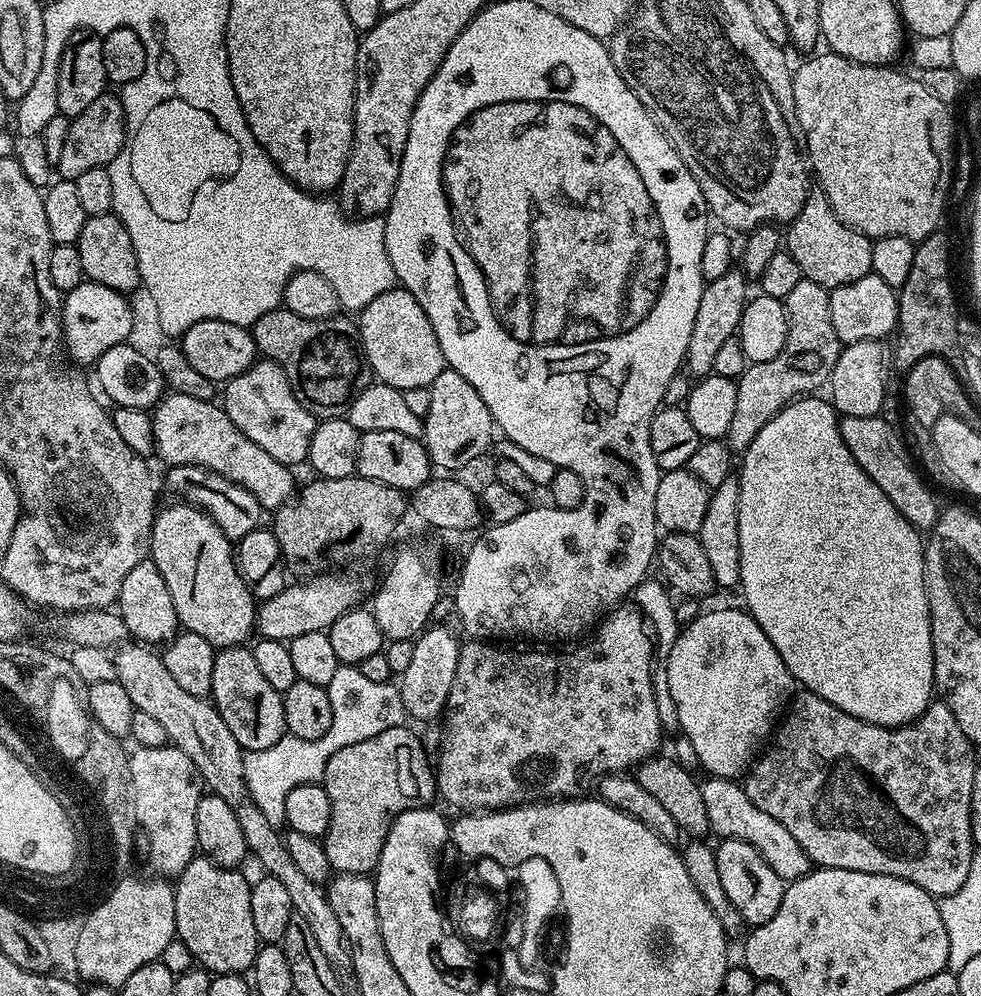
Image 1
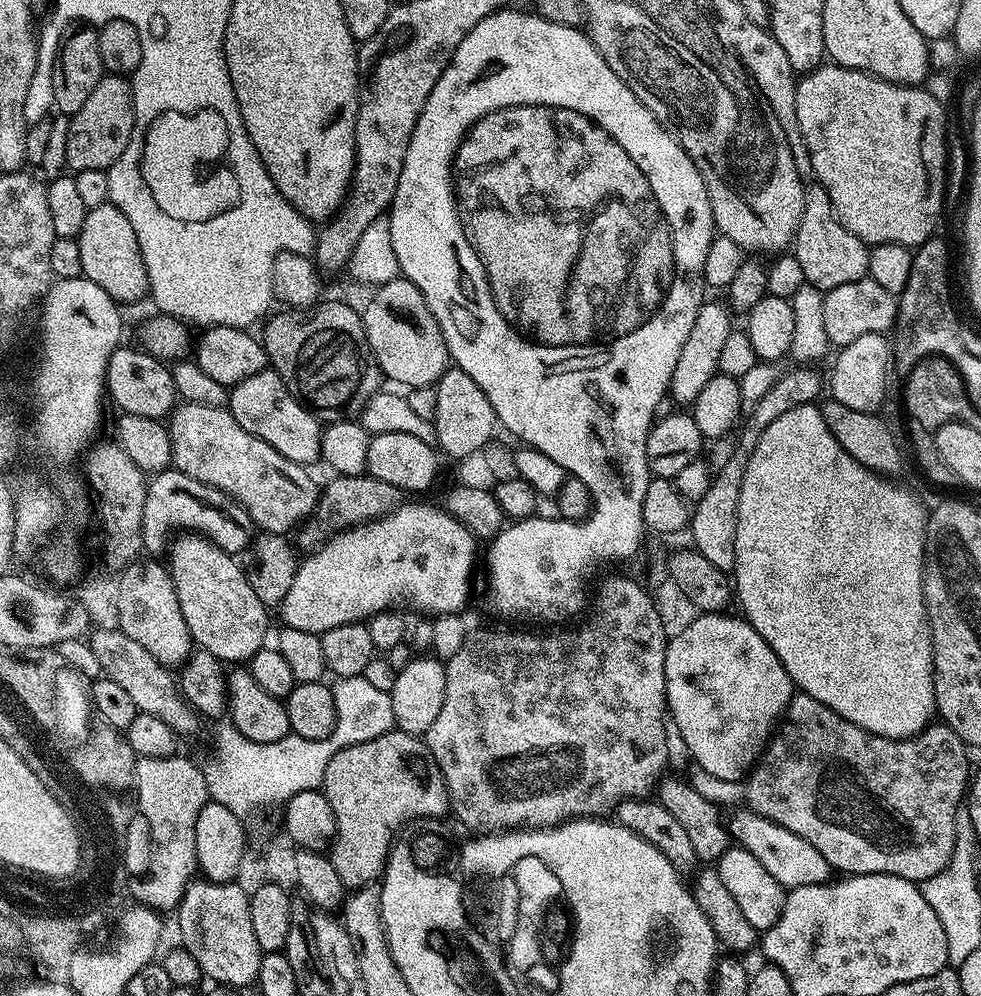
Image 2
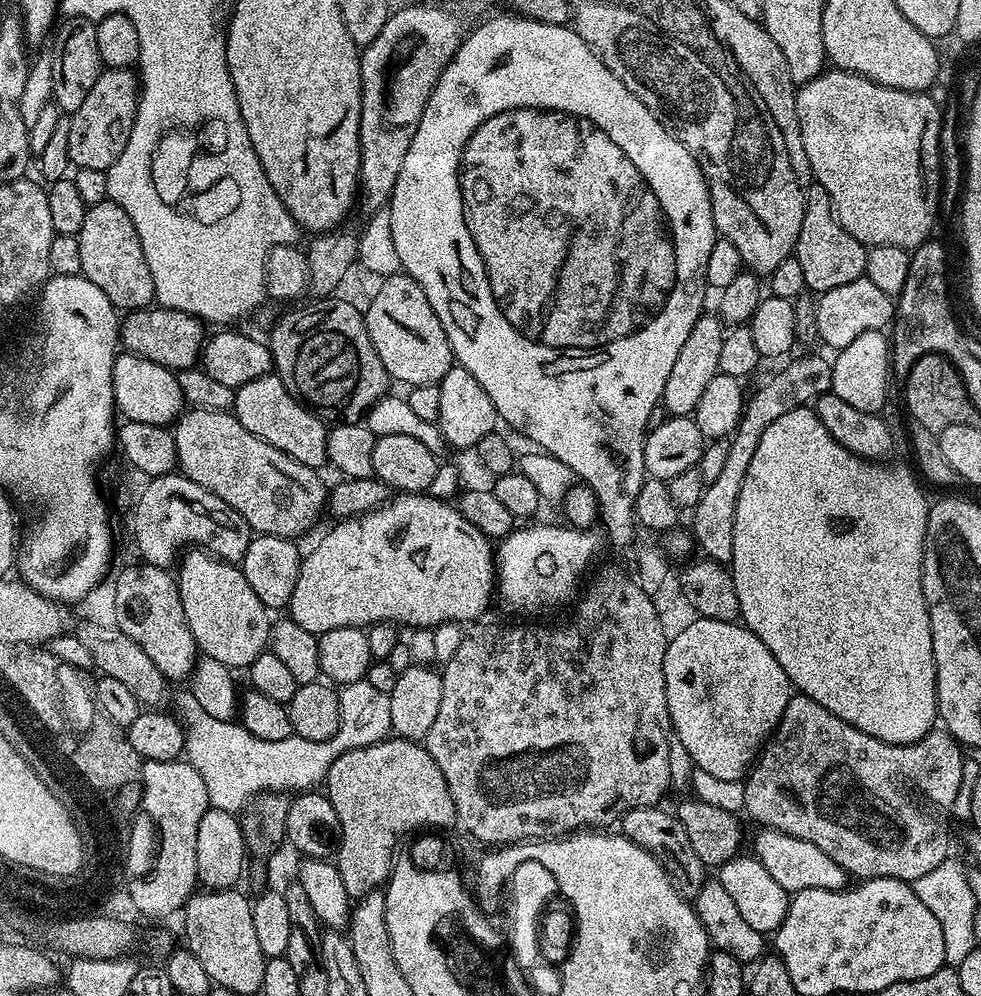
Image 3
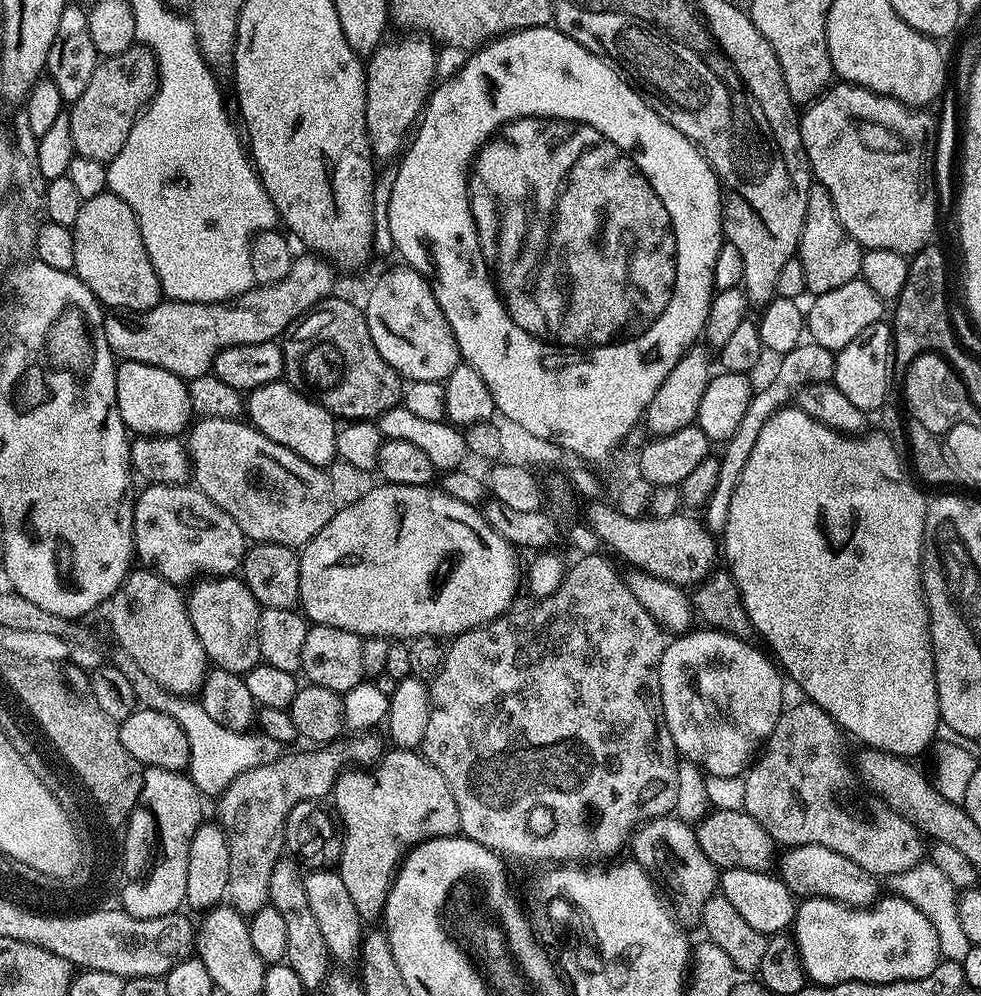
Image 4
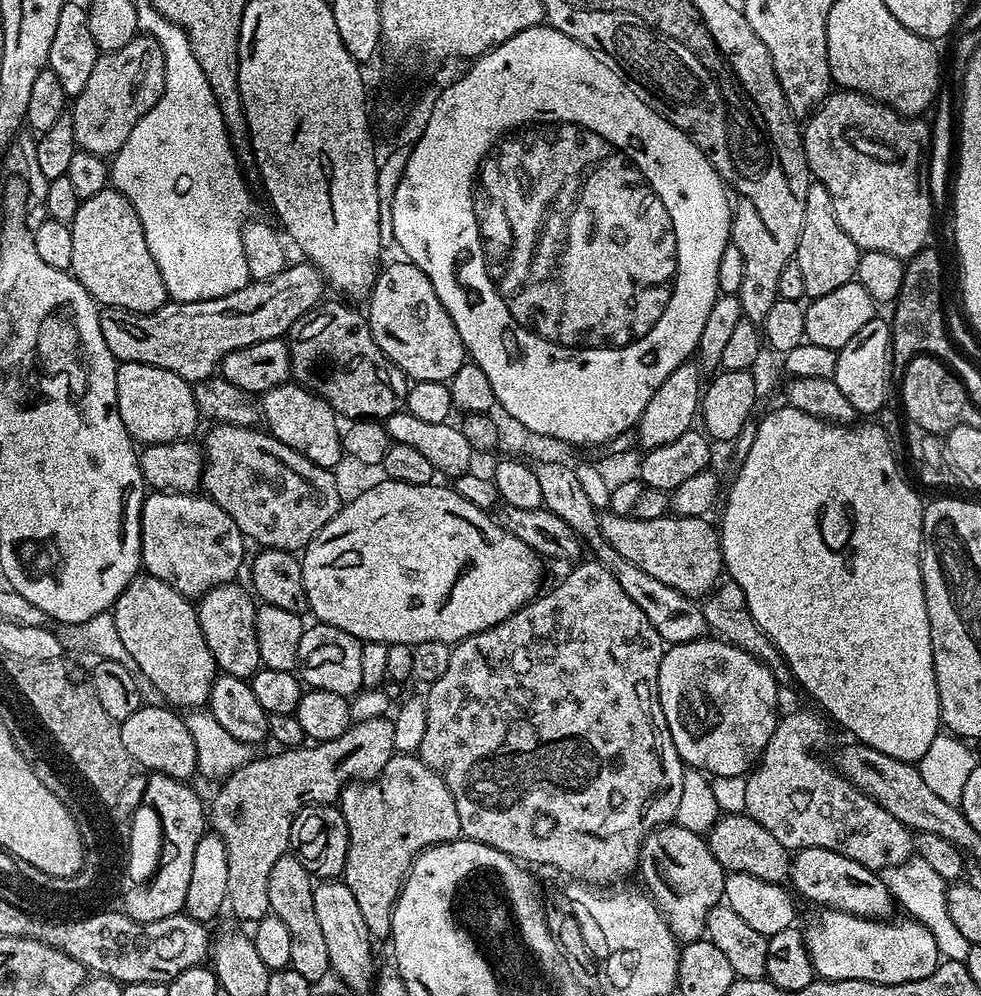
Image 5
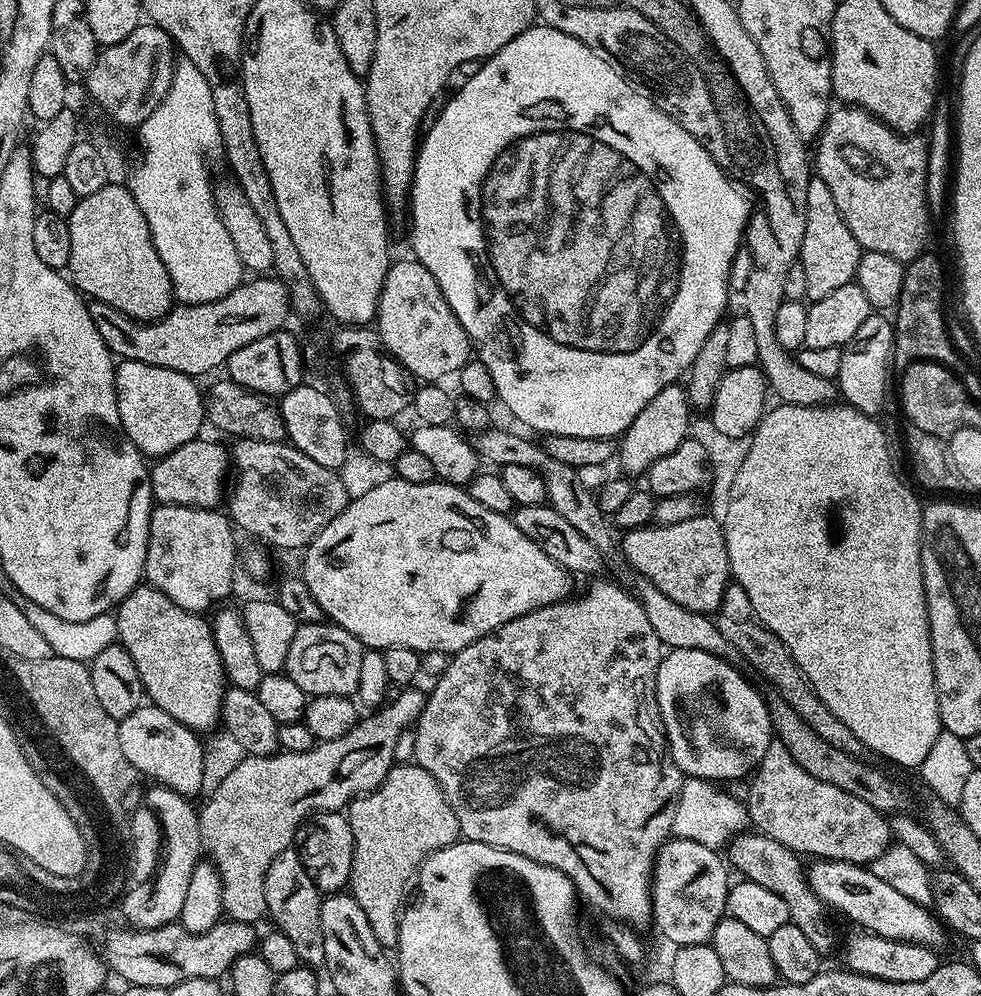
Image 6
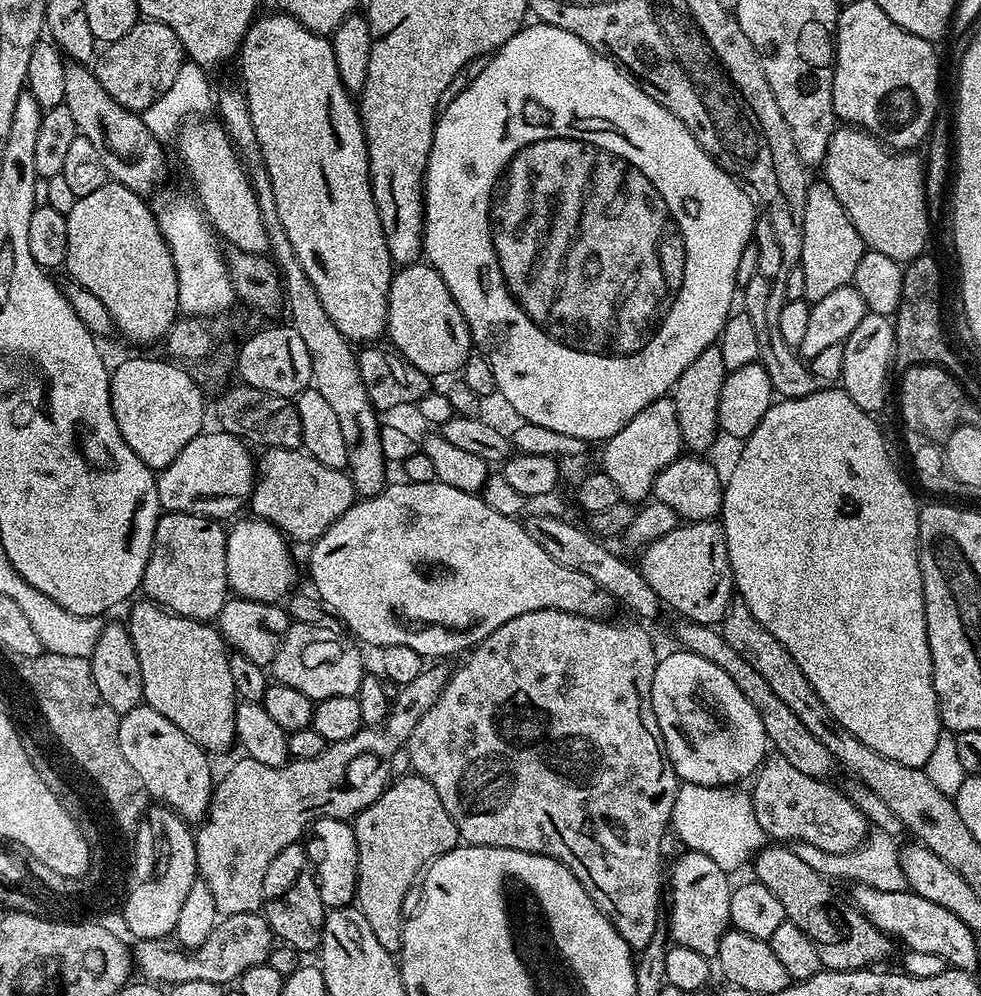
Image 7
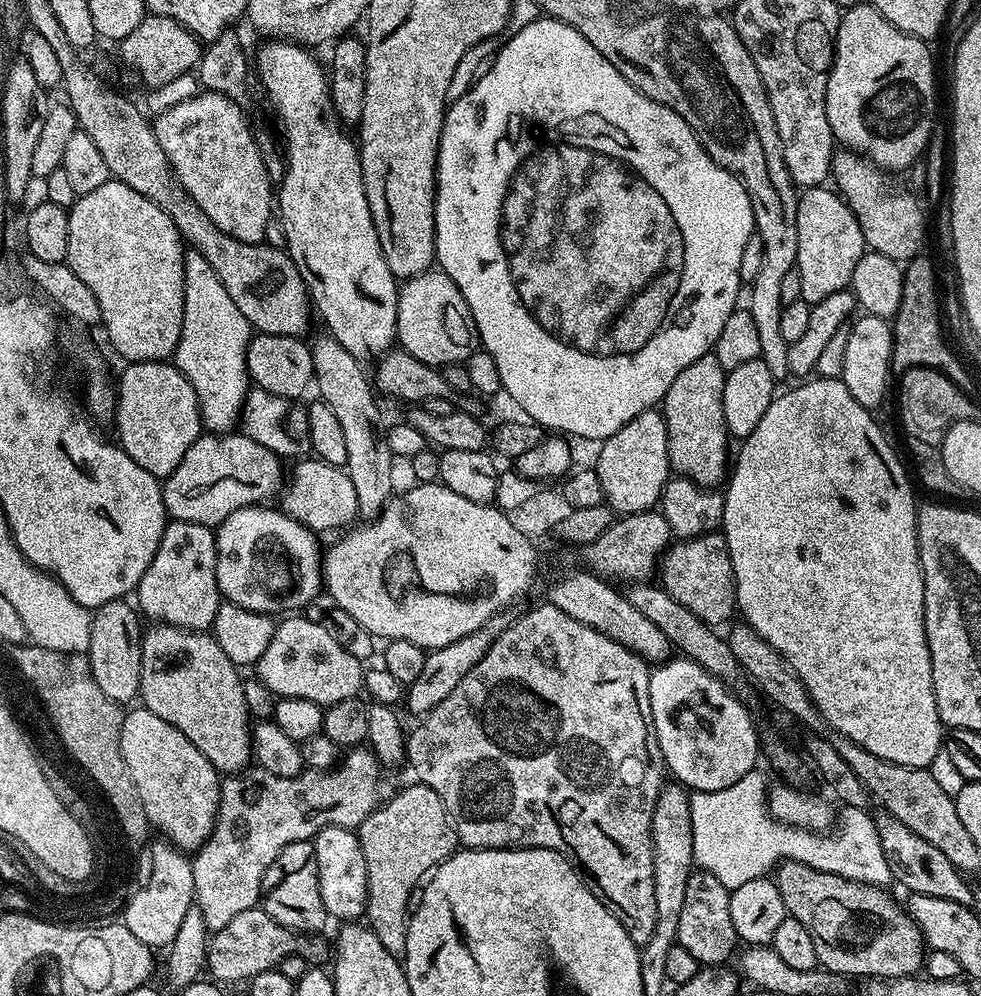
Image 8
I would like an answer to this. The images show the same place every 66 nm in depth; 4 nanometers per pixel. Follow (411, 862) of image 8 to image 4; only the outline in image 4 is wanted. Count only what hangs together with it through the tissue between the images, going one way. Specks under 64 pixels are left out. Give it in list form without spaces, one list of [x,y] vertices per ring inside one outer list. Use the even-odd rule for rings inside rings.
[[[388,750],[371,766],[352,766],[341,771],[330,800],[336,803],[334,812],[342,825],[344,842],[338,871],[364,922],[383,913],[388,891],[407,853],[426,840],[460,832],[458,806],[450,786],[446,786],[446,778],[416,750]]]

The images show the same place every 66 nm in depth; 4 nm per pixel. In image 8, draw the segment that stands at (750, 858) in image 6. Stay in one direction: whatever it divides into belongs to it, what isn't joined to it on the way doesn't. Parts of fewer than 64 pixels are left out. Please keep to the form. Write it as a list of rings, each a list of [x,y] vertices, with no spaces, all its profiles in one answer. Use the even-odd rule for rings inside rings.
[[[786,860],[775,869],[774,879],[778,894],[782,894],[784,911],[798,918],[806,926],[810,938],[814,941],[814,951],[818,954],[818,965],[823,971],[843,976],[868,976],[864,978],[883,978],[898,980],[902,976],[915,977],[923,969],[926,959],[926,945],[920,927],[912,921],[903,907],[896,905],[891,891],[854,882],[838,874],[826,874],[814,870],[814,866],[802,866],[802,862]]]

